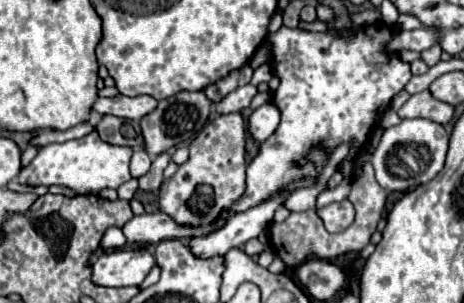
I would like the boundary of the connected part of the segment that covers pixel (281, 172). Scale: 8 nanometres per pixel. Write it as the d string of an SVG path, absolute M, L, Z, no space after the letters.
M387 24L367 26L359 32L359 36L349 38L339 38L339 32L319 34L295 28L279 28L273 32L269 42L275 60L275 74L281 80L279 88L275 90L273 104L277 104L281 110L281 124L275 134L261 144L259 154L247 166L247 186L239 196L239 202L235 202L231 210L223 210L223 214L219 214L219 218L207 226L179 226L163 212L133 216L123 226L125 238L137 244L157 244L171 238L207 236L215 230L221 230L233 214L257 206L281 188L297 190L301 186L311 186L319 176L315 168L311 164L305 164L303 168L297 166L297 162L303 158L303 152L307 152L305 148L311 148L319 142L335 148L345 140L355 140L355 146L367 144L383 110L411 78L409 64L397 54L383 50L393 34L393 28Z

